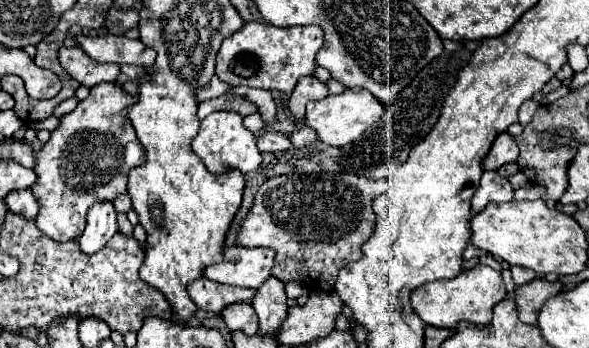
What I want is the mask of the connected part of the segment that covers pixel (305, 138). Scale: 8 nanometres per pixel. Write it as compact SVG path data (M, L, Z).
M300 127L292 137L290 137L292 145L294 147L302 147L302 145L314 145L318 141L318 137L312 133L312 129L306 129L306 127Z

